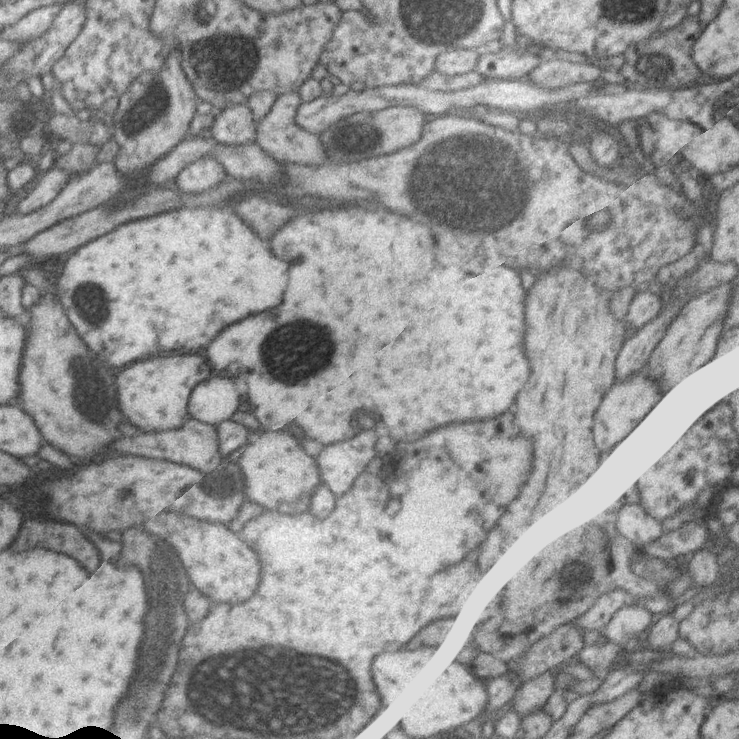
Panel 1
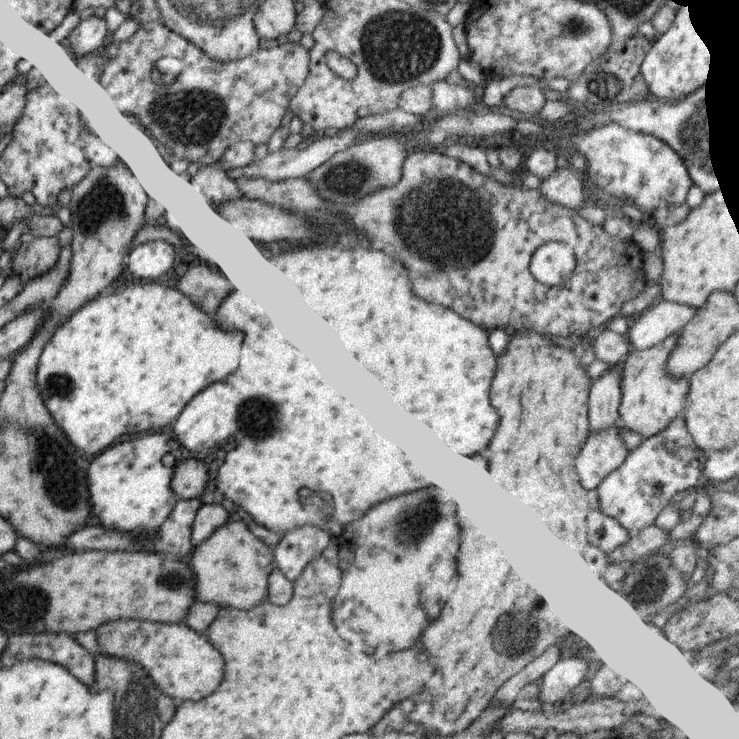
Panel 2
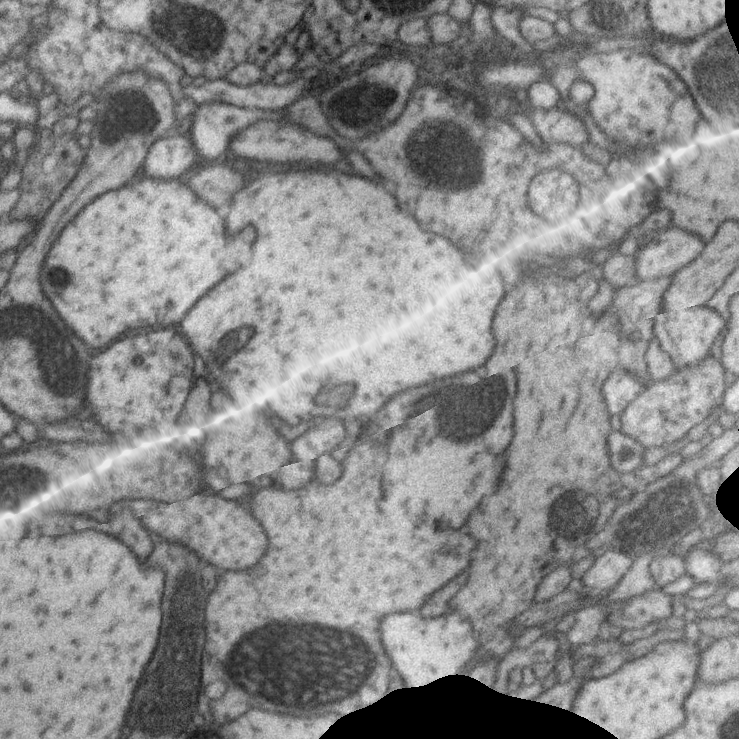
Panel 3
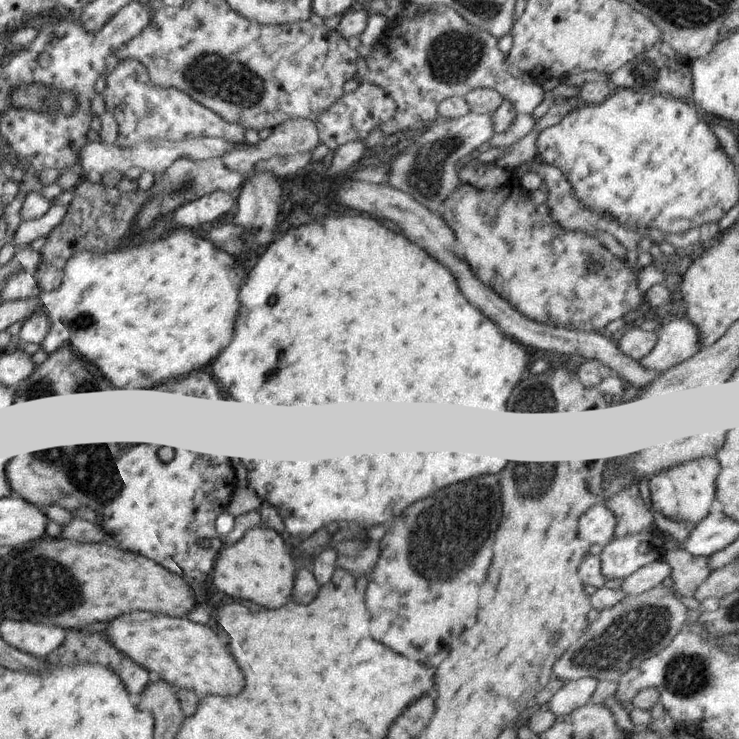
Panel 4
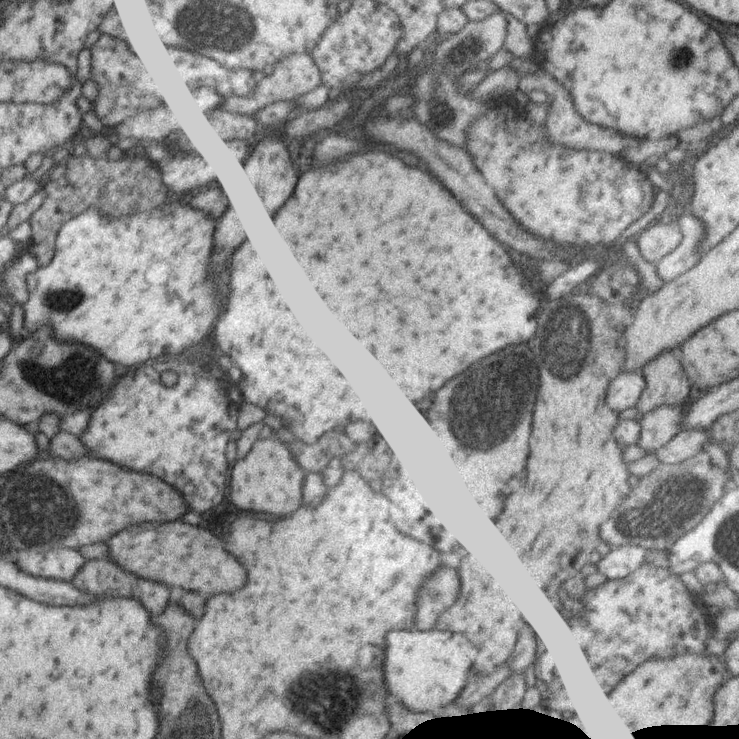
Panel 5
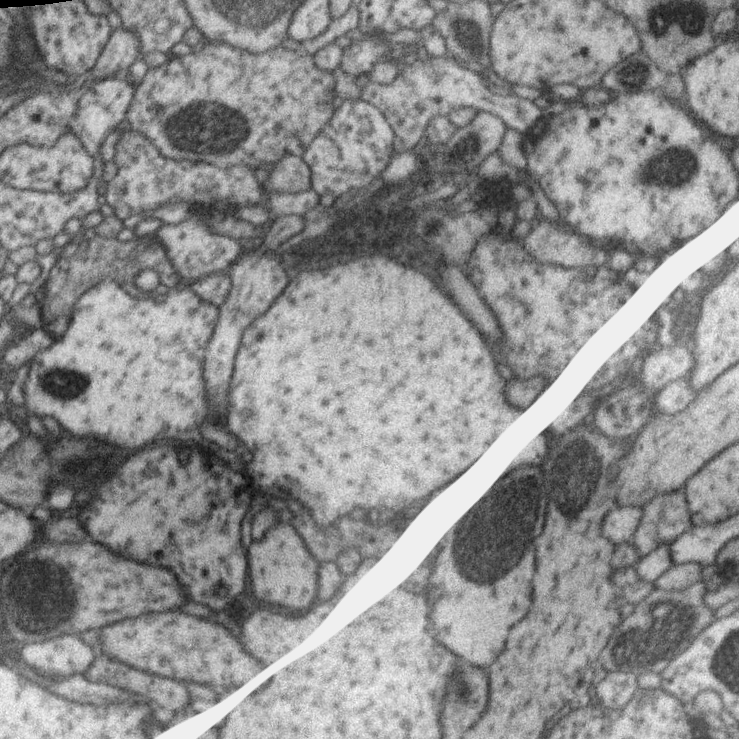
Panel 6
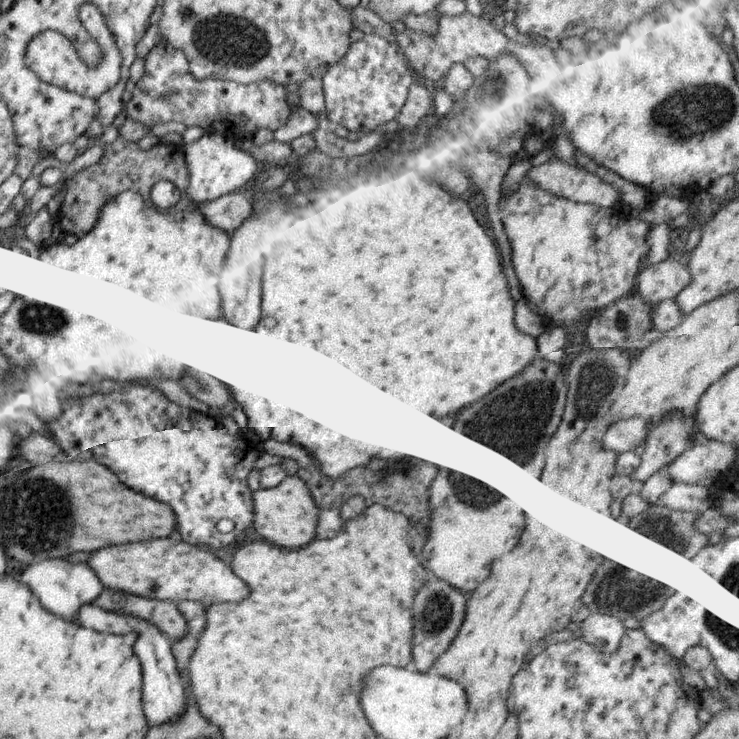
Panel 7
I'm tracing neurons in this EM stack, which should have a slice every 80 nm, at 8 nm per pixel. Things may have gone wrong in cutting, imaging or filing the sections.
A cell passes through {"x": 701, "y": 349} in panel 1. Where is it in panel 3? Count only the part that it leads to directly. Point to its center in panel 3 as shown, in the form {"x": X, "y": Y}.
{"x": 687, "y": 330}

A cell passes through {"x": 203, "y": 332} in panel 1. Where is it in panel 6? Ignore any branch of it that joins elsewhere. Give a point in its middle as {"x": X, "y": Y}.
{"x": 131, "y": 370}

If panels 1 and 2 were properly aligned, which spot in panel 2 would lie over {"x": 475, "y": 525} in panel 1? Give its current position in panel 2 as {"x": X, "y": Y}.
{"x": 432, "y": 603}

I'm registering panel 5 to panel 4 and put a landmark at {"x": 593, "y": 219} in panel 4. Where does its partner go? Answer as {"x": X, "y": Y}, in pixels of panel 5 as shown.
{"x": 602, "y": 123}

